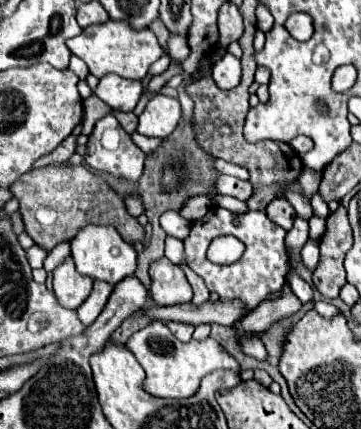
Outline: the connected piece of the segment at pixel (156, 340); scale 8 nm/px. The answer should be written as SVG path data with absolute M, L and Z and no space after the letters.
M152 321L144 329L136 331L128 339L126 347L134 353L134 357L138 359L138 363L146 371L146 379L142 383L142 389L146 389L146 393L150 393L154 397L170 397L170 399L190 397L198 391L200 379L204 375L208 375L216 369L240 371L238 361L234 357L230 357L218 341L208 337L204 341L192 339L188 343L182 343L170 333L166 323L162 323L162 321Z

